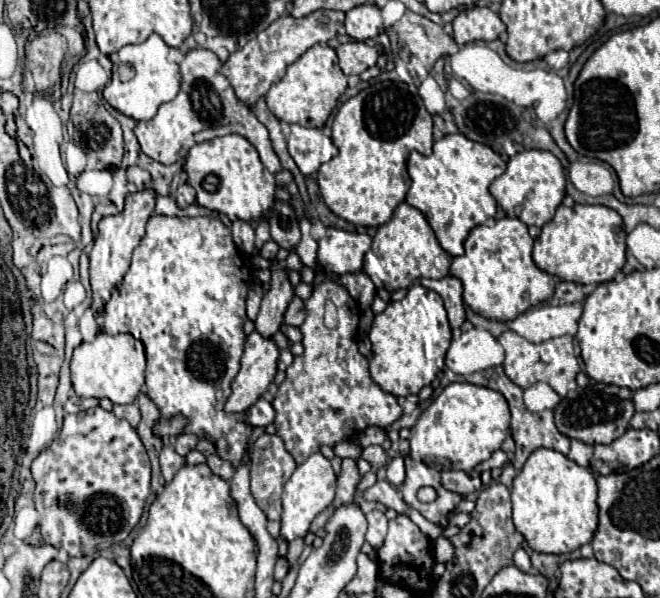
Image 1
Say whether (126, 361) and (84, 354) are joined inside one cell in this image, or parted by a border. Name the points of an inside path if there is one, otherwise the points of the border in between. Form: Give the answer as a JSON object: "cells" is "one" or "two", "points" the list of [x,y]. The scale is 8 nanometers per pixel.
{"cells":"one","points":[[105,361]]}

